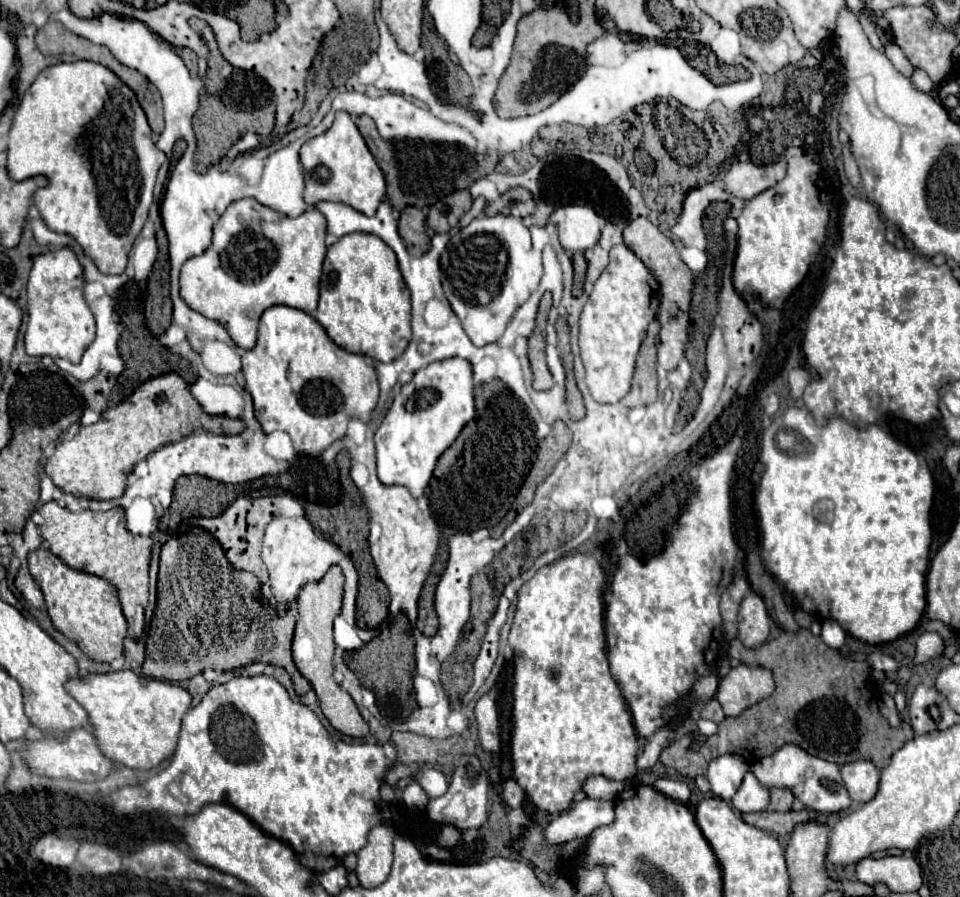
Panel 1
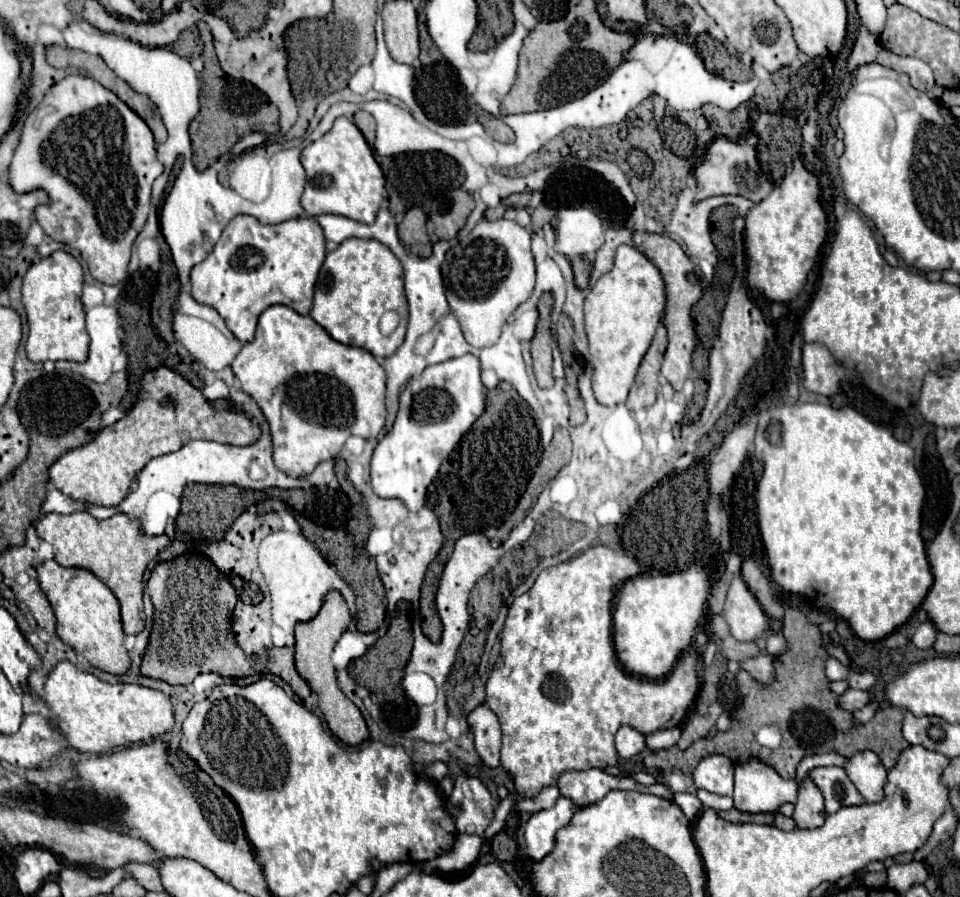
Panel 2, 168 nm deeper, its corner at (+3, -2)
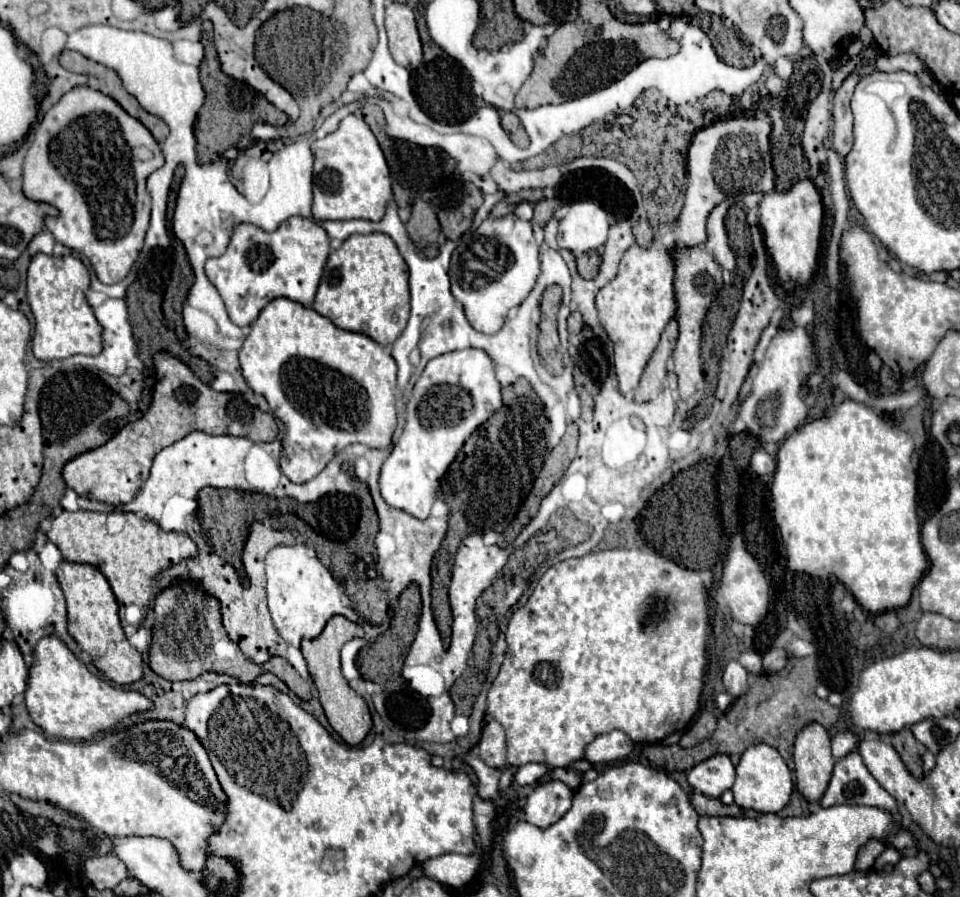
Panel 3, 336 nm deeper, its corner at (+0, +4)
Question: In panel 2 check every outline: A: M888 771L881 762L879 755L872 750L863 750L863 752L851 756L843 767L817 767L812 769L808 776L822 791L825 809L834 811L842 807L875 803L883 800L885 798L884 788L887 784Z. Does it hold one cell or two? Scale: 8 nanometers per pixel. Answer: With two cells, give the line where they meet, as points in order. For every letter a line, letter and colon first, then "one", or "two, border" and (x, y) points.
A: two, border (843, 766), (849, 779), (866, 802)

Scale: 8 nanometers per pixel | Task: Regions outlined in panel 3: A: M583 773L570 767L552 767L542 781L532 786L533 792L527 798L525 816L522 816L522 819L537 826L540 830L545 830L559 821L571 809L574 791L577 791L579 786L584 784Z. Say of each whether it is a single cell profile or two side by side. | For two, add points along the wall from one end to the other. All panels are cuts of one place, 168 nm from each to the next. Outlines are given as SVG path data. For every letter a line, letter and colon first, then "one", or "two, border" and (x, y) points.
A: two, border (543, 780), (559, 779), (573, 791)

